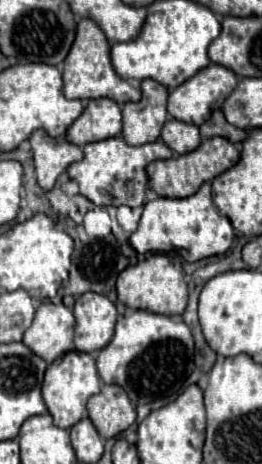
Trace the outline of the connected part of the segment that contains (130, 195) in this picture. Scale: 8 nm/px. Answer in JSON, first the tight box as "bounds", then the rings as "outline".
{"bounds":[66,137,172,207],"outline":[[[110,137],[96,143],[88,143],[84,147],[84,159],[78,163],[72,163],[66,169],[66,173],[72,181],[78,183],[80,193],[88,197],[94,205],[106,205],[106,195],[108,195],[110,205],[140,207],[144,205],[144,195],[148,193],[146,165],[156,159],[170,159],[170,157],[172,157],[172,151],[160,139],[154,143],[132,147],[122,137]]]}

